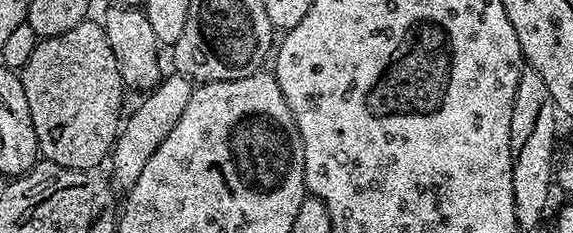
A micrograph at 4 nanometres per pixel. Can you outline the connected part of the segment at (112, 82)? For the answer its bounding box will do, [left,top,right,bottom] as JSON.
[20,22,127,171]

